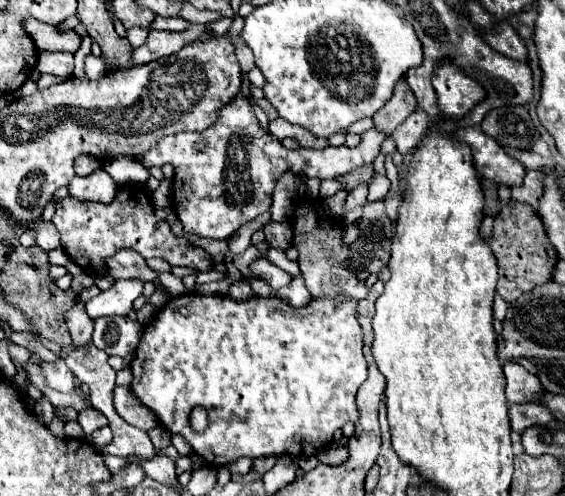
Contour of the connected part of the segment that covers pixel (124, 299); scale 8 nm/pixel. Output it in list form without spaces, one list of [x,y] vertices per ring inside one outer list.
[[[125,279],[115,281],[111,289],[101,291],[99,295],[85,303],[85,309],[92,319],[102,316],[127,315],[133,309],[133,301],[141,295],[141,281]]]

